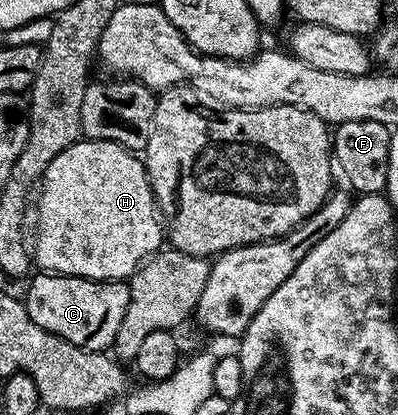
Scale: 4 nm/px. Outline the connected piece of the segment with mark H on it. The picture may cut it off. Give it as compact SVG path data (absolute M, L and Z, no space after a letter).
M81 138L70 145L50 166L46 166L34 196L36 241L31 241L30 256L41 273L81 276L87 280L124 282L136 273L149 256L162 248L162 220L144 169L143 159L121 144Z

